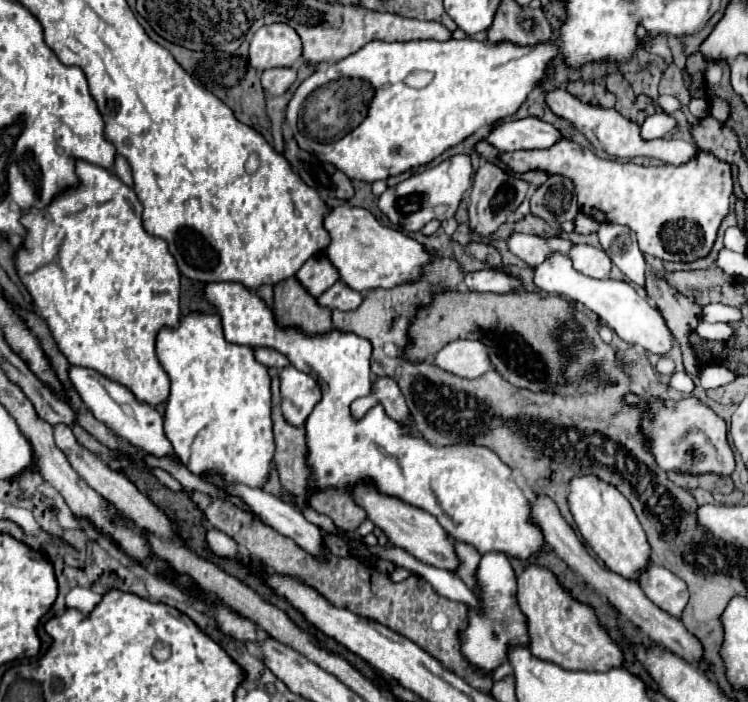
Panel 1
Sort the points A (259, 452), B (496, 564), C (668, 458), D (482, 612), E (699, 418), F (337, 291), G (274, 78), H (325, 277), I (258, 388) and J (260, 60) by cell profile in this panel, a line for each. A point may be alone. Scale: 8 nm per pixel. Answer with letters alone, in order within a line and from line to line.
A I
B D
C E
F
G
H
J

